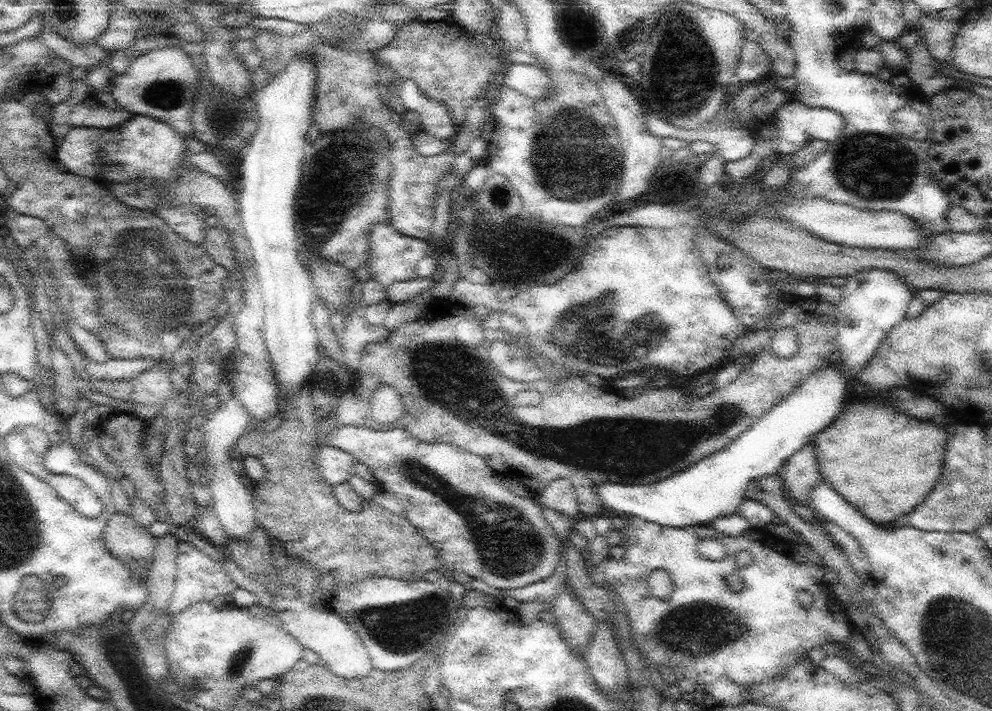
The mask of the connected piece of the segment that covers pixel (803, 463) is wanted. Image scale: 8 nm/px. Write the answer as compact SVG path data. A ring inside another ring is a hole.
M807 442L799 452L795 452L785 462L781 470L781 478L785 482L785 490L793 500L793 504L809 506L811 490L823 482L817 448L813 442Z

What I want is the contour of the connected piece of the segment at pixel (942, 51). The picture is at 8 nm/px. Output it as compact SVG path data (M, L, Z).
M923 14L917 18L917 22L921 26L921 36L925 38L927 50L931 52L933 60L937 64L941 64L941 62L951 64L951 50L953 50L953 40L955 40L959 22L933 20Z

